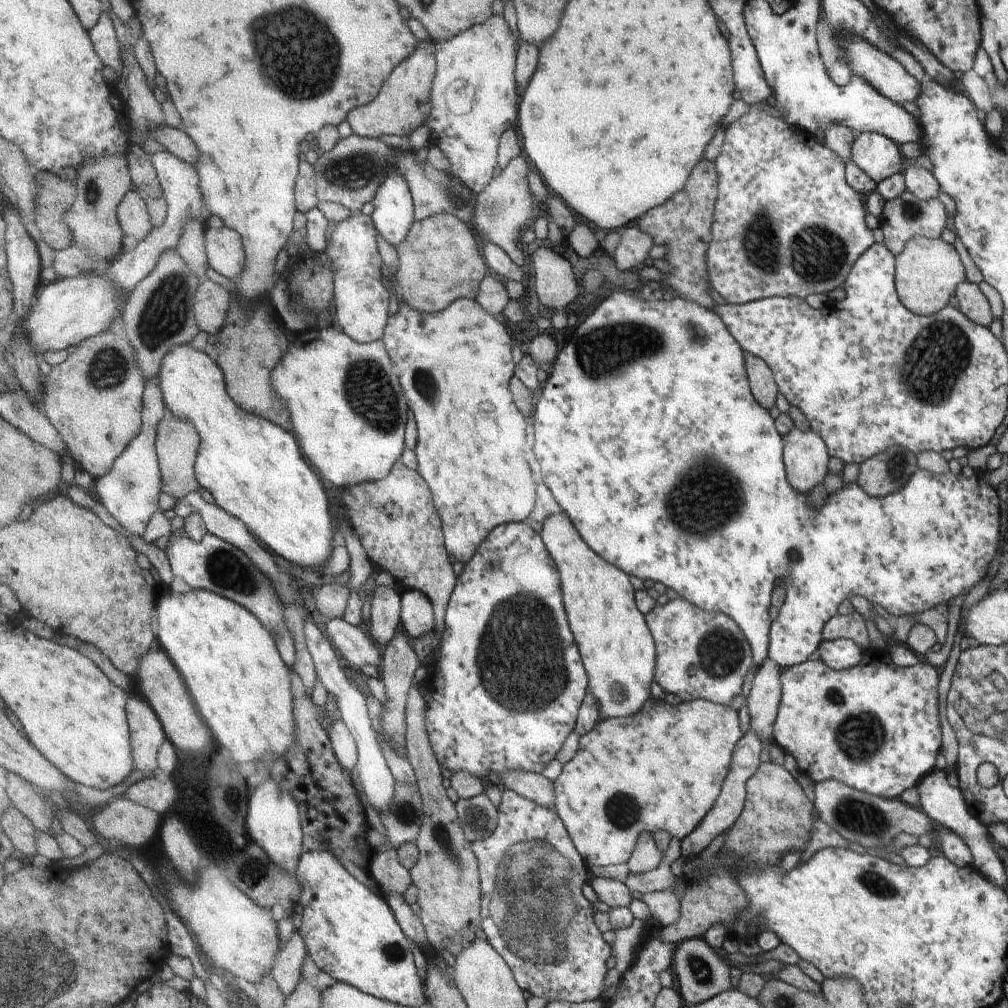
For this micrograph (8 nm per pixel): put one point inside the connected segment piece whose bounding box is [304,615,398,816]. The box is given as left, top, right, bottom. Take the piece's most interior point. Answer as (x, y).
(377, 781)

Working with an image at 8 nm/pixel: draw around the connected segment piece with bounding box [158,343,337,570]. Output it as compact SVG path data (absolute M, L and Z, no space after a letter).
M192 343L173 347L163 359L160 387L164 402L175 417L187 418L199 431L201 446L196 461L196 477L225 512L242 520L247 528L264 542L271 552L305 569L326 566L333 554L333 536L337 521L331 516L329 496L321 478L307 466L297 436L266 418L248 413L231 398L226 387L226 374L207 353Z

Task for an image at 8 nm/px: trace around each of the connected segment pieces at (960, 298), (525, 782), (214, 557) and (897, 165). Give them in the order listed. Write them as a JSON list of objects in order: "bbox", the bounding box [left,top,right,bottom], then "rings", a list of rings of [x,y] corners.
[{"bbox":[955,281,991,328],"rings":[[[963,281],[955,285],[957,310],[971,322],[988,328],[991,322],[991,311],[987,299],[982,294],[981,287],[975,283]]]},{"bbox":[501,771,556,810],"rings":[[[508,771],[501,778],[507,789],[514,790],[541,806],[556,810],[554,782],[549,778],[545,778],[543,774],[527,771]]]},{"bbox":[165,533,296,670],"rings":[[[173,533],[168,536],[167,540],[168,546],[165,551],[174,575],[181,577],[195,590],[205,589],[223,595],[256,614],[274,636],[287,666],[293,670],[296,663],[296,640],[291,629],[286,625],[282,602],[274,591],[272,582],[262,570],[259,570],[258,566],[255,566],[251,558],[239,547],[209,533],[201,542],[195,542],[188,536],[179,538]]]},{"bbox":[850,133,904,184],"rings":[[[861,133],[857,139],[852,140],[850,161],[855,166],[858,166],[876,184],[895,173],[901,172],[904,165],[899,146],[886,136],[877,133]]]}]

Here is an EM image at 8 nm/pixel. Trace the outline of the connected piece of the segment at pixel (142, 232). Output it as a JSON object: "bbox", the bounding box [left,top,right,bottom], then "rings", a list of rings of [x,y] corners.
{"bbox":[118,188,154,242],"rings":[[[132,188],[118,208],[118,219],[123,232],[137,242],[146,241],[154,230],[150,212],[143,195]]]}

